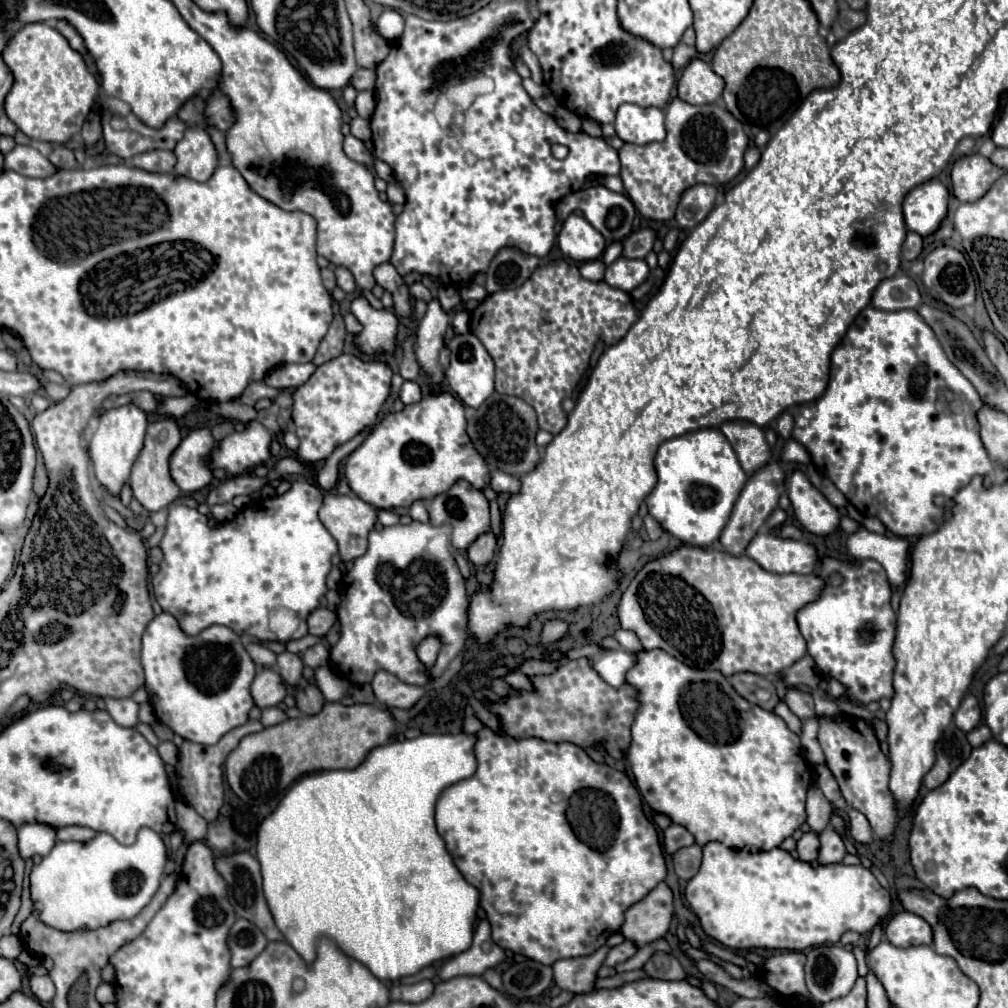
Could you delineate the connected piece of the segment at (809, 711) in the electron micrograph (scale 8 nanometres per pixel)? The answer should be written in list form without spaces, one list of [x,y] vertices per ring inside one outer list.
[[[790,687],[786,697],[784,697],[786,705],[790,707],[790,711],[794,715],[798,715],[800,719],[806,719],[806,717],[812,717],[814,715],[814,699],[810,693],[802,691],[802,689],[796,689],[796,687]]]

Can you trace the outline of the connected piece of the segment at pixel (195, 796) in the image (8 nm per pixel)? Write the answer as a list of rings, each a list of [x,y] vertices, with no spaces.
[[[258,719],[248,721],[232,731],[228,731],[216,745],[206,747],[206,745],[198,745],[192,741],[184,741],[180,747],[180,755],[178,755],[178,775],[180,775],[180,793],[182,797],[206,819],[206,821],[214,821],[218,817],[218,811],[222,807],[222,799],[224,799],[224,781],[222,781],[222,767],[224,761],[228,757],[228,753],[238,745],[238,741],[244,735],[262,731],[262,723]]]

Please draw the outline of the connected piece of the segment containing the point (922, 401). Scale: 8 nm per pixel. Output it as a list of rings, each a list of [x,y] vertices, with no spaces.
[[[868,305],[864,311],[860,311],[860,315],[854,319],[854,323],[850,325],[846,337],[842,339],[842,343],[836,347],[836,351],[832,353],[832,367],[836,369],[836,377],[838,379],[832,379],[826,393],[816,399],[816,401],[810,401],[810,403],[802,403],[802,405],[796,405],[792,409],[792,415],[794,415],[794,431],[792,431],[792,437],[796,441],[800,441],[812,461],[816,463],[816,467],[830,479],[834,481],[834,485],[864,513],[868,515],[876,515],[894,535],[900,535],[900,537],[922,537],[922,535],[928,535],[932,533],[936,527],[940,527],[940,523],[944,523],[948,519],[948,513],[946,513],[946,507],[936,507],[934,503],[934,497],[942,495],[946,501],[952,501],[954,495],[966,487],[972,477],[980,475],[986,483],[986,487],[992,487],[996,483],[1000,483],[998,479],[998,473],[996,473],[996,467],[994,463],[990,461],[982,441],[980,441],[980,425],[978,425],[978,411],[982,409],[982,401],[980,401],[980,395],[976,393],[976,389],[972,387],[972,383],[952,365],[952,361],[944,355],[944,349],[940,345],[940,341],[936,339],[934,331],[924,323],[924,319],[920,319],[920,315],[916,311],[880,311],[872,305]]]

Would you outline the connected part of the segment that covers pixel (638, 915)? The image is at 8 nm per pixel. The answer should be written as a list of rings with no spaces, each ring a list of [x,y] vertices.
[[[660,883],[640,903],[626,911],[620,933],[624,939],[636,943],[636,947],[644,947],[668,933],[672,913],[672,891],[666,883]]]

